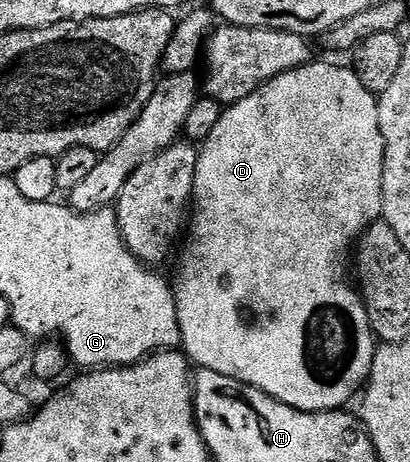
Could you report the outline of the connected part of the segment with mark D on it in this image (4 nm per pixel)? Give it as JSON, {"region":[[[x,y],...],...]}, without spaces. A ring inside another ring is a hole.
{"region":[[[314,61],[308,63],[306,67],[300,67],[294,71],[284,71],[279,77],[275,77],[270,83],[265,83],[251,97],[243,101],[226,106],[219,119],[219,125],[211,129],[211,133],[205,138],[204,143],[200,144],[199,154],[197,156],[197,169],[195,173],[195,185],[193,186],[193,198],[191,200],[191,222],[187,227],[187,238],[184,240],[185,252],[181,255],[181,268],[177,271],[177,283],[172,284],[175,305],[177,306],[177,316],[179,317],[179,329],[181,330],[181,347],[187,356],[190,364],[198,368],[214,371],[223,377],[235,377],[235,381],[243,381],[271,397],[275,401],[283,401],[283,405],[291,405],[300,411],[336,411],[344,408],[345,403],[353,394],[360,392],[369,382],[369,375],[373,372],[373,362],[377,356],[379,340],[373,334],[373,322],[369,316],[369,308],[365,306],[364,298],[356,286],[348,287],[349,271],[351,275],[351,252],[355,244],[364,235],[371,224],[378,222],[382,218],[385,210],[384,191],[383,191],[383,173],[385,169],[385,138],[379,129],[379,109],[377,108],[378,96],[371,92],[359,81],[356,71],[348,66],[336,67],[333,63],[320,63]]]}

